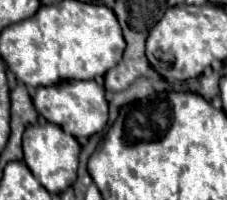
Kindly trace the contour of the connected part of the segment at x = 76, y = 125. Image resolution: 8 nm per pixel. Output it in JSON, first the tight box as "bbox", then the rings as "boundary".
{"bbox":[33,80,107,138],"boundary":[[[63,80],[53,86],[39,86],[33,98],[37,112],[49,122],[61,126],[75,138],[89,138],[107,126],[105,88],[95,80]]]}

